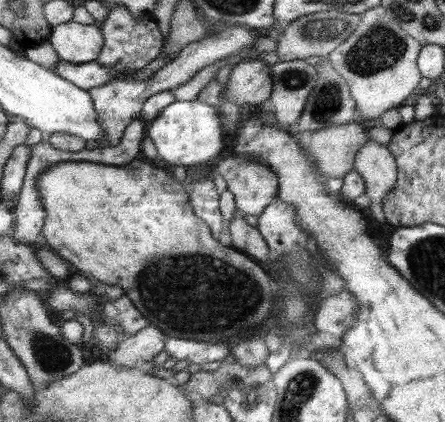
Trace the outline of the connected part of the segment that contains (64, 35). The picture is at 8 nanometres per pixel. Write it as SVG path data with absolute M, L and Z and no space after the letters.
M71 21L52 28L48 42L52 43L61 60L82 64L96 61L104 46L104 35L99 24Z

